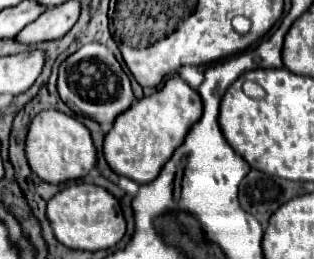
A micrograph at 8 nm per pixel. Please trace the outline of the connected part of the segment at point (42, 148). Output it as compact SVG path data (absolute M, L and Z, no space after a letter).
M43 110L33 118L25 152L33 172L49 184L63 184L65 180L83 178L97 166L97 148L93 144L89 128L77 118L67 116L59 110Z

